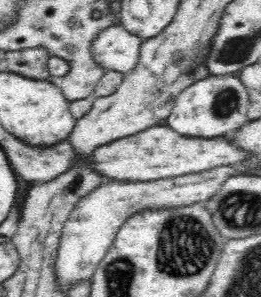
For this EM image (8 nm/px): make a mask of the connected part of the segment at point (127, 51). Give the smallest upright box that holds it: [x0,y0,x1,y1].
[92,24,142,73]

